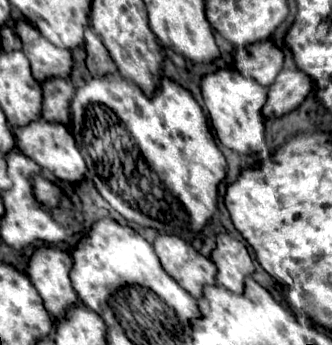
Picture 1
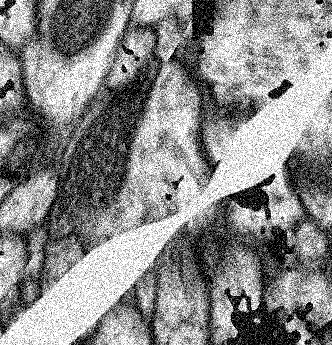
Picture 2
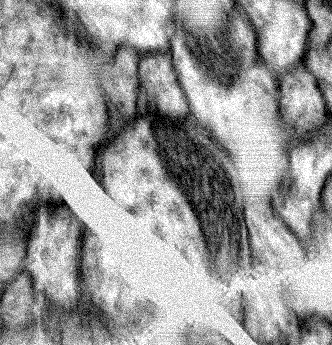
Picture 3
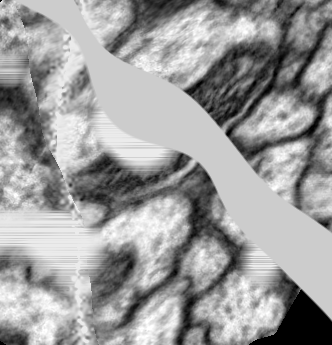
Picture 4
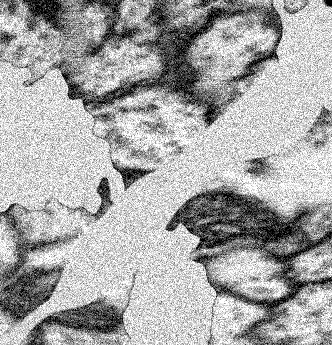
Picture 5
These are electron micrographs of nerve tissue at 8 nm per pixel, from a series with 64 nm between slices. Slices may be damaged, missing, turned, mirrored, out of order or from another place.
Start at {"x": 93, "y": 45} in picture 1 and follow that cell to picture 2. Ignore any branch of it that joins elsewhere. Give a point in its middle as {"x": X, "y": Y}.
{"x": 145, "y": 283}

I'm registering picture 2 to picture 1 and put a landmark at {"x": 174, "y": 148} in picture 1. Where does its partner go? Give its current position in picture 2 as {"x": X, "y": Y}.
{"x": 158, "y": 133}

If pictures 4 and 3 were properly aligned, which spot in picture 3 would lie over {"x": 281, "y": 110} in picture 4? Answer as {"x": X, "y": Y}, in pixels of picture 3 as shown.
{"x": 271, "y": 255}

